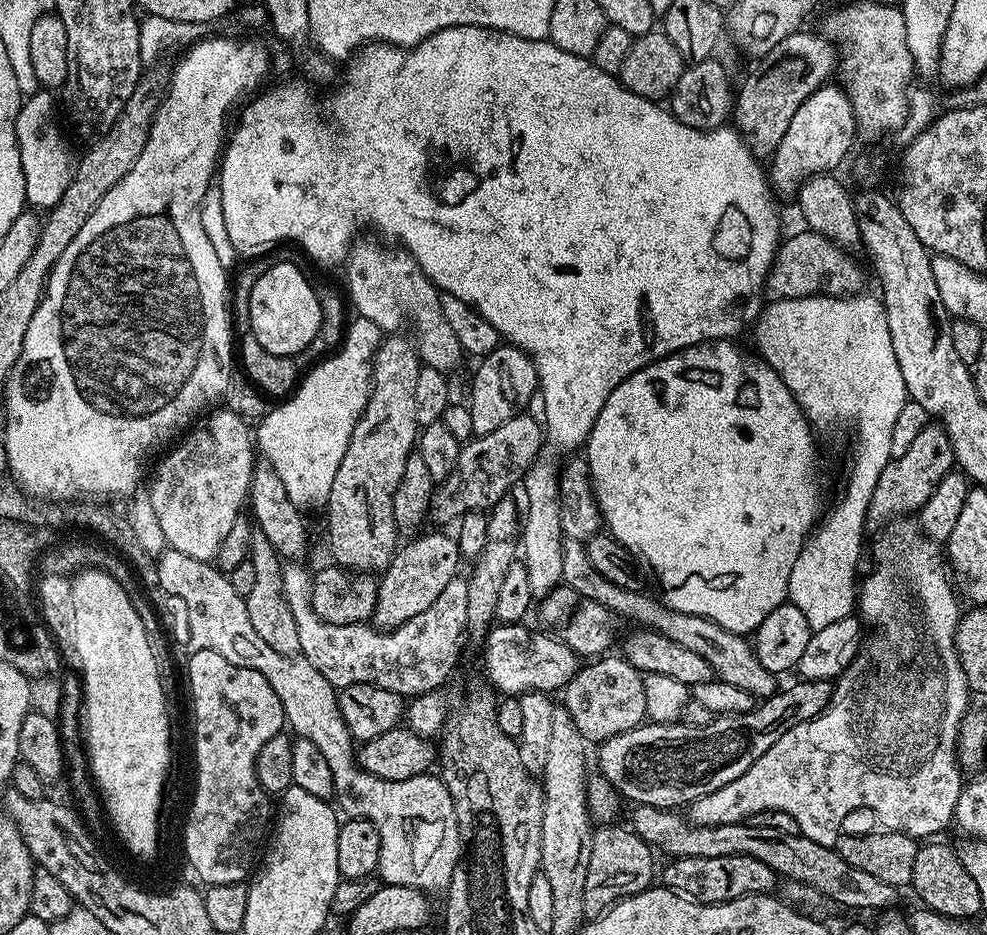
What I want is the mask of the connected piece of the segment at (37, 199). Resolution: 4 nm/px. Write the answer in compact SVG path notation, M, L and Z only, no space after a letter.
M41 90L27 97L20 105L16 119L16 137L18 150L22 158L22 174L26 182L25 201L33 209L50 210L66 194L74 175L74 156L72 148L60 129L60 120L56 117L56 100L51 91Z

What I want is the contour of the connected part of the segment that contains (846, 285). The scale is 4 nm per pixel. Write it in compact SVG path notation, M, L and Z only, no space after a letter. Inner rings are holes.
M811 230L796 232L785 239L776 250L772 265L768 268L768 276L764 280L764 296L769 301L789 300L790 298L806 298L807 296L834 296L847 298L855 296L864 284L864 272L856 260L851 260L849 253L840 248L833 240L827 240L822 234Z

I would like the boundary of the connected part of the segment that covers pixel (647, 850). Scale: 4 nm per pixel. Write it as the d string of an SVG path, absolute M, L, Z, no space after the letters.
M600 826L593 831L590 850L590 870L586 870L585 917L603 916L612 905L628 896L636 896L653 887L656 864L652 861L654 850L631 827Z

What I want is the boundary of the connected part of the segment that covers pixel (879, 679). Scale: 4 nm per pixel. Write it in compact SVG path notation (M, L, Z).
M893 518L877 532L880 533L877 534L876 541L873 544L871 541L870 544L870 552L872 548L872 569L869 570L868 577L865 580L863 577L858 584L859 615L862 617L863 623L867 627L869 624L876 633L869 640L867 637L863 641L862 647L850 662L850 666L841 676L836 677L834 681L835 699L819 716L815 716L810 722L802 722L798 726L786 730L786 734L782 734L782 738L778 738L778 742L770 745L766 754L762 754L762 758L758 758L758 762L754 762L754 766L750 766L750 770L746 770L746 774L742 774L742 778L734 778L734 782L726 782L726 786L722 786L722 790L702 794L702 798L698 798L693 804L687 805L686 815L693 824L700 826L742 824L759 812L782 810L786 814L790 814L790 818L794 818L794 822L798 822L800 835L810 838L810 842L818 842L822 846L830 848L842 835L840 827L843 826L844 819L851 812L858 811L859 808L865 808L868 812L876 812L877 818L880 819L879 827L881 829L901 832L913 838L935 837L932 836L935 832L940 832L947 824L953 823L962 787L962 779L960 780L962 769L958 759L960 723L964 713L969 711L970 708L970 704L968 704L970 689L960 665L960 659L956 654L956 627L962 615L962 607L960 608L955 594L952 593L953 581L950 579L950 572L946 567L946 556L941 545L921 532L919 523L915 519Z

